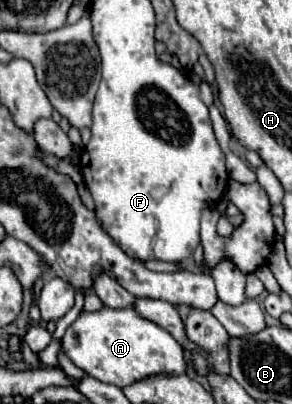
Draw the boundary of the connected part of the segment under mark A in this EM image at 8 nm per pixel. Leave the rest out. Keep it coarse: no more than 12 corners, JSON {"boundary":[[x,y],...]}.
{"boundary":[[133,308],[81,312],[65,354],[125,388],[185,374],[179,342]]}

